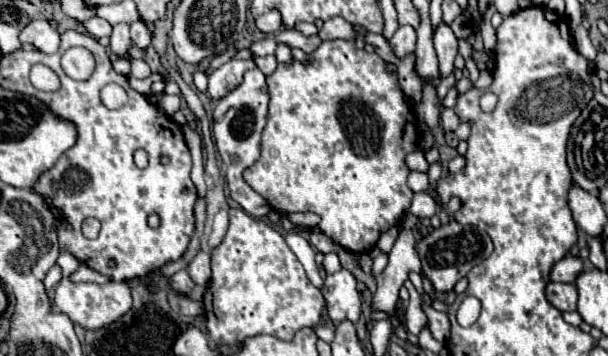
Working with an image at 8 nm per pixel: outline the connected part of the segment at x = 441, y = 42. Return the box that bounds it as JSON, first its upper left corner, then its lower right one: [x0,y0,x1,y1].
[433,22,457,76]

